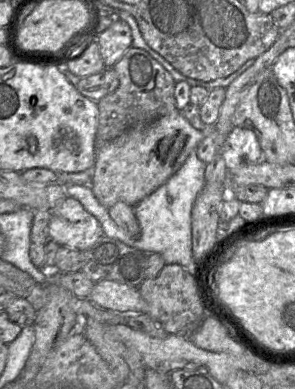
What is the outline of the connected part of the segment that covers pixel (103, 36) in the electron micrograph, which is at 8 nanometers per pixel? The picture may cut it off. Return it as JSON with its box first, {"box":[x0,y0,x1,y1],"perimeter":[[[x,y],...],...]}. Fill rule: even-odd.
{"box":[97,20,132,68],"perimeter":[[[118,20],[101,32],[97,41],[106,68],[112,68],[132,47],[132,32],[126,22]]]}

